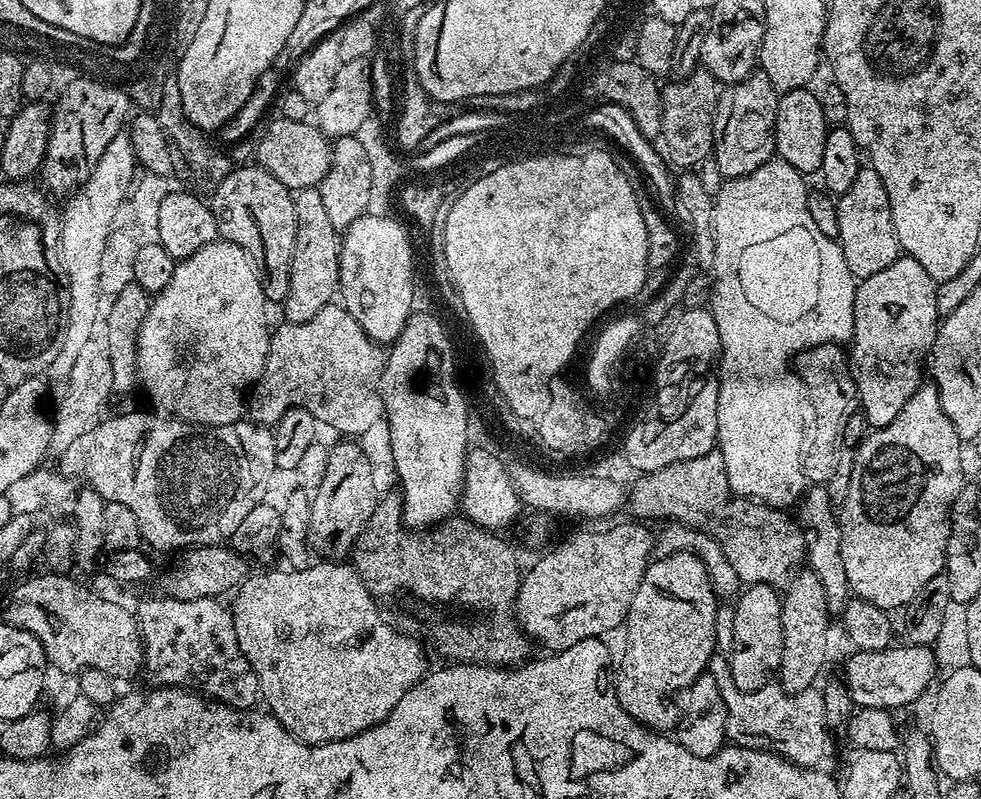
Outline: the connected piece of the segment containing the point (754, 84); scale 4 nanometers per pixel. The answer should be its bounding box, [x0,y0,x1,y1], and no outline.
[711,70,776,178]

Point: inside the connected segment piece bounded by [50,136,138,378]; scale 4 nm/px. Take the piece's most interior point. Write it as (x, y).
(85, 226)

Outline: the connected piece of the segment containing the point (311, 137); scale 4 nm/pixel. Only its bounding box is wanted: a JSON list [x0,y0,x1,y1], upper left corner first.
[256,117,332,191]

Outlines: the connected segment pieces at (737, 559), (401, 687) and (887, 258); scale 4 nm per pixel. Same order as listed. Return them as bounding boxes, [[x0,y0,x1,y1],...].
[[630,450,802,586],[230,562,430,745],[836,166,901,281]]

